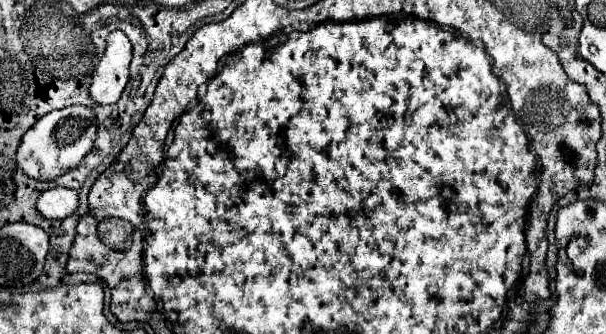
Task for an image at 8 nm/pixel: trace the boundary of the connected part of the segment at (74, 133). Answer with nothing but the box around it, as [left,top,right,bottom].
[16,105,96,181]

